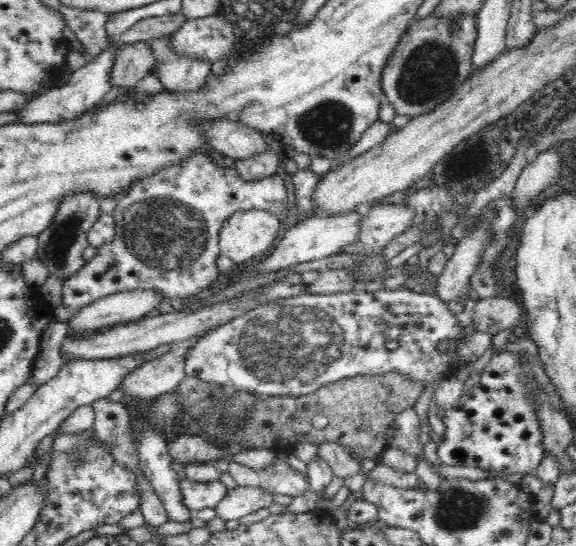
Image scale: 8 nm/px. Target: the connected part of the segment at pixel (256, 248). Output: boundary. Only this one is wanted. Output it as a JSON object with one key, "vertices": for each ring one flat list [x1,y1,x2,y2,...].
{"vertices":[[264,210,236,212,220,230,221,254,236,264,263,256,271,250,278,237,280,222,274,214]]}

